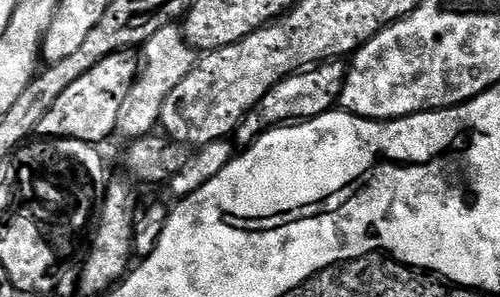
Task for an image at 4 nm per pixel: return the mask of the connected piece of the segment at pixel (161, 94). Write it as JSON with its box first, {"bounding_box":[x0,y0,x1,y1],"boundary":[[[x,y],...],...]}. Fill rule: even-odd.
{"bounding_box":[118,24,197,140],"boundary":[[[175,24],[152,29],[147,41],[142,43],[142,50],[139,76],[119,116],[118,133],[124,134],[127,140],[143,138],[160,125],[159,117],[169,94],[185,80],[185,76],[189,76],[189,72],[193,72],[197,61],[196,50],[184,39],[182,29]]]}

